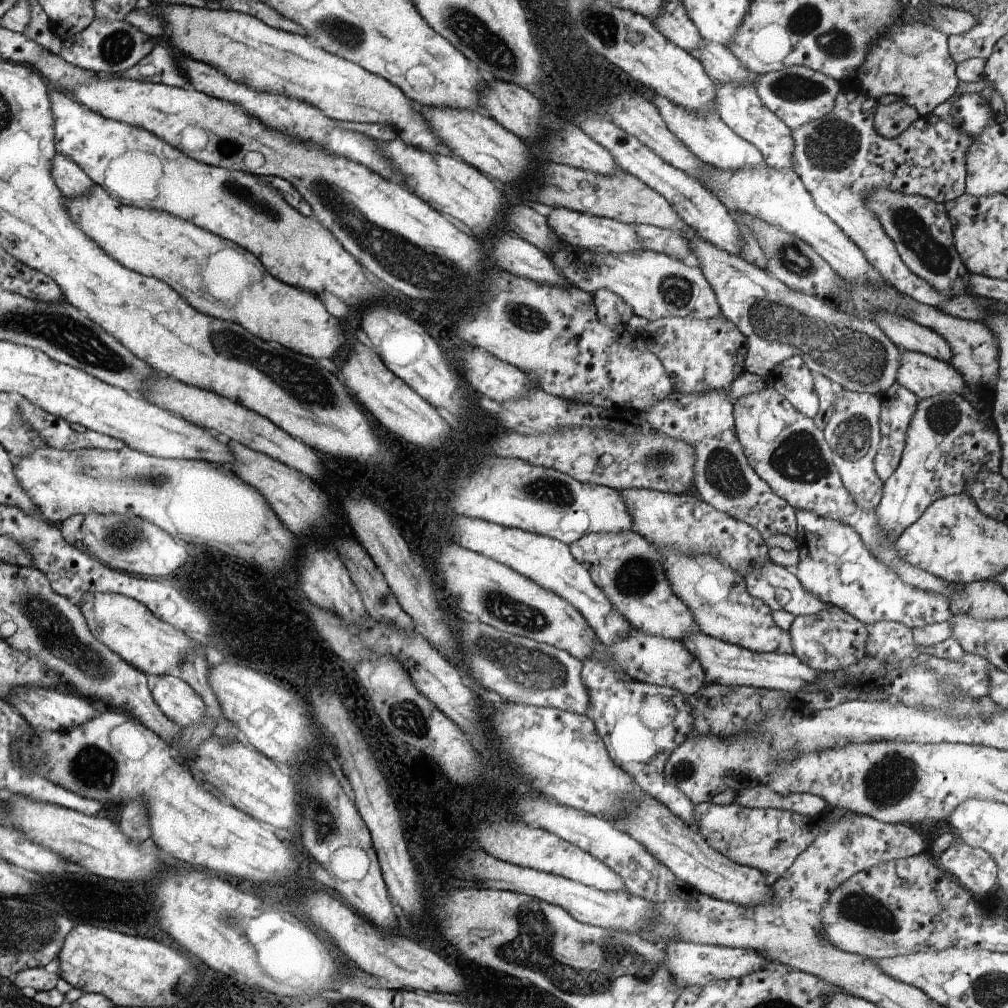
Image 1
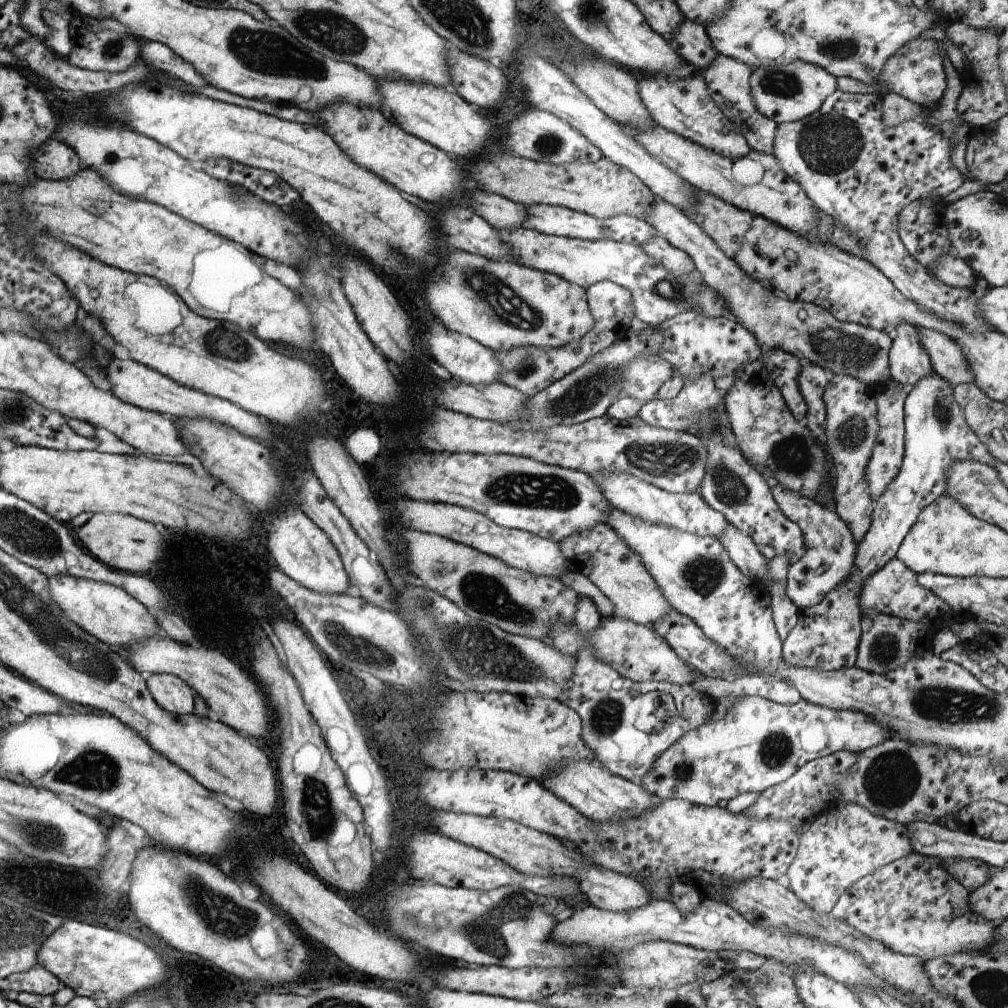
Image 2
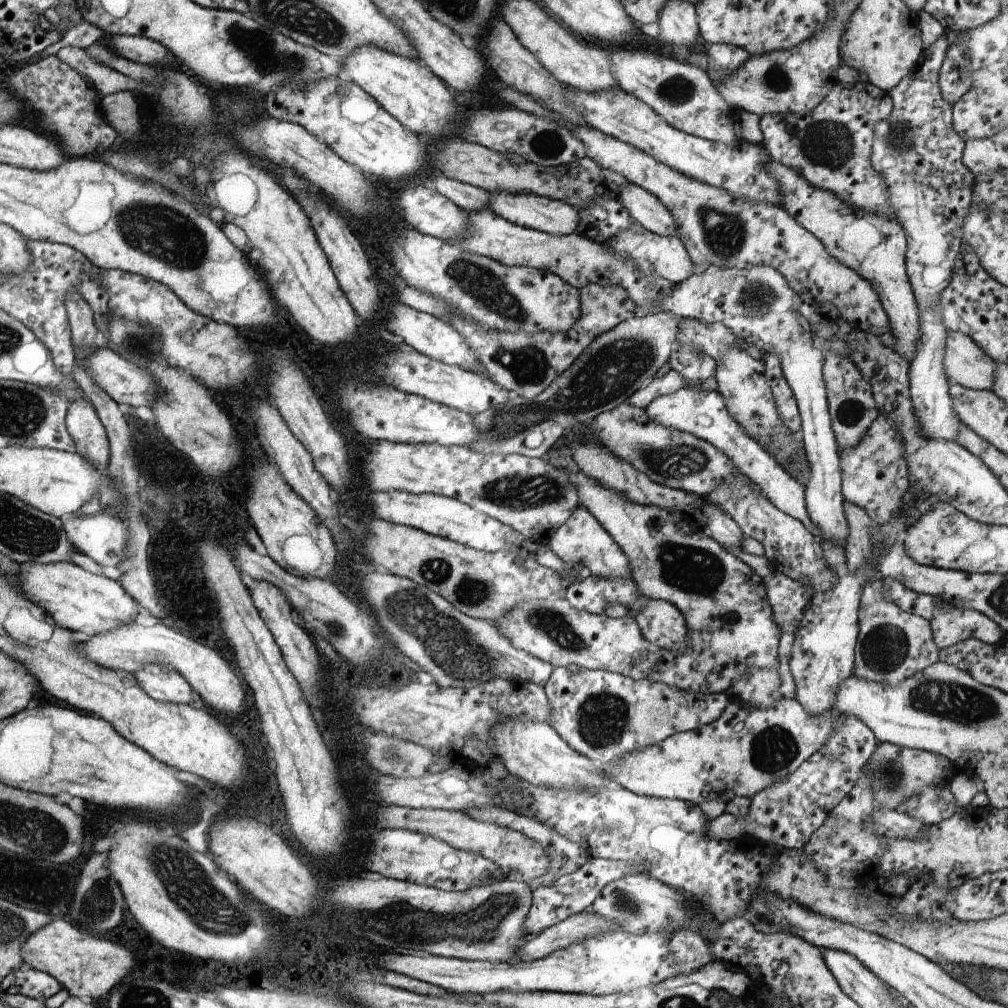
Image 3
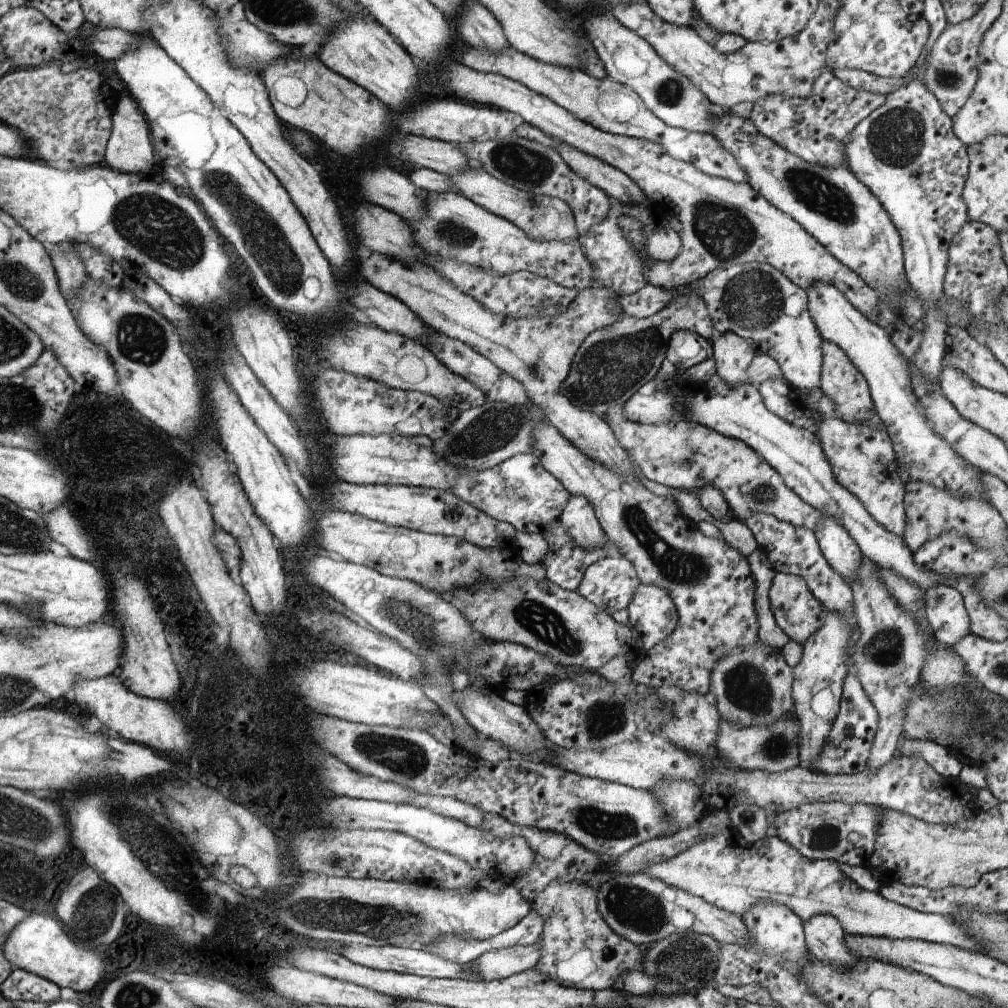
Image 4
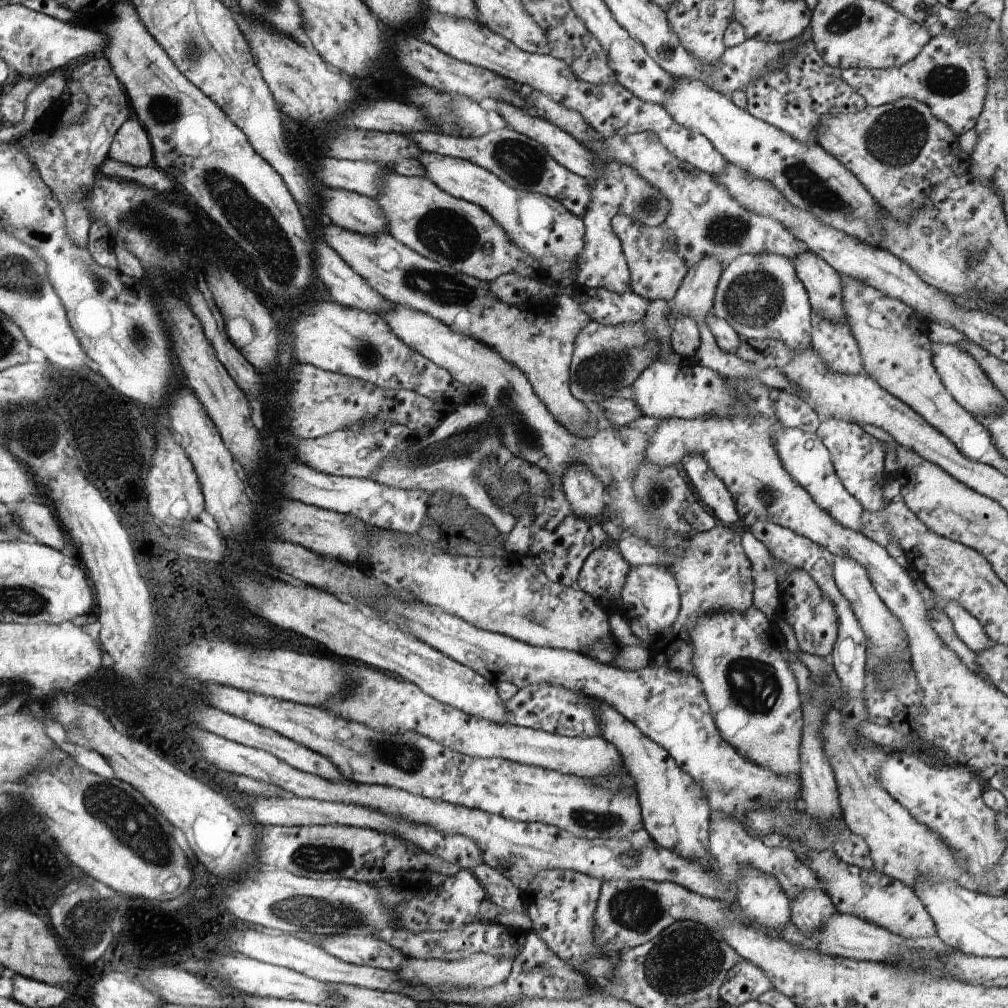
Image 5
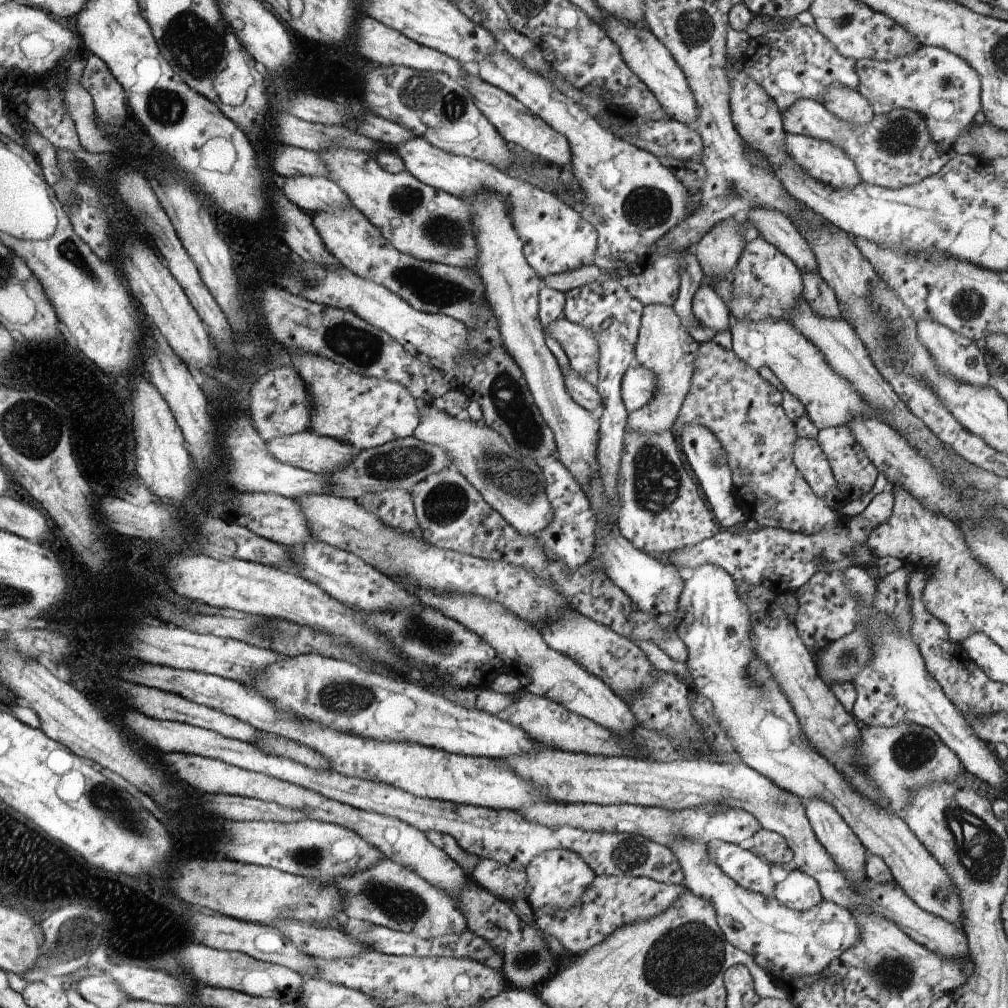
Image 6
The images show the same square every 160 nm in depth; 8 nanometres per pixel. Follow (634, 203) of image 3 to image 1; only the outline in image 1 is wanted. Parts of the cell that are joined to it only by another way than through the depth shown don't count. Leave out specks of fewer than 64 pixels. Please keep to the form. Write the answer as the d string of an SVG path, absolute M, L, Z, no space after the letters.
M700 235L699 237L688 236L687 241L693 252L692 262L699 262L695 265L700 267L710 286L716 291L723 316L746 335L749 351L745 370L767 378L771 365L792 355L798 355L803 358L805 365L812 372L822 374L829 378L836 387L852 392L881 396L882 392L897 382L901 350L876 323L834 309L822 300L817 300L802 291L792 290L764 269L746 262L740 255L722 250Z

